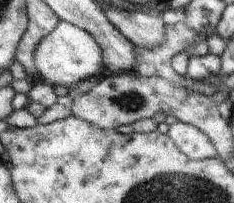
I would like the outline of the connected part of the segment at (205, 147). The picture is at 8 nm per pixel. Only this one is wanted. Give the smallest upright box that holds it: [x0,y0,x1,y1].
[167,121,218,160]

